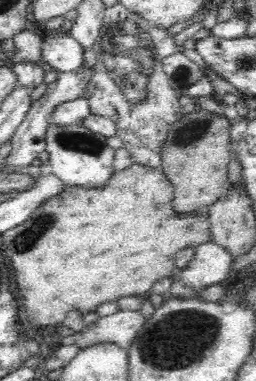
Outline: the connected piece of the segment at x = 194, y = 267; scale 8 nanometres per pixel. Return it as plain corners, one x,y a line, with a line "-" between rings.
210,241
199,244
195,246
190,264
177,272
176,279
191,288
218,284
228,276
234,257
234,253
222,243

